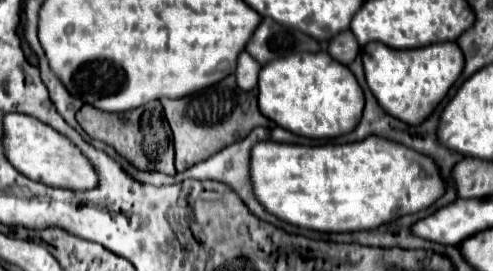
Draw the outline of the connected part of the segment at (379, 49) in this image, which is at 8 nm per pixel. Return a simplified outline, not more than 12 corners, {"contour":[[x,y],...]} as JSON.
{"contour":[[455,42],[361,50],[381,108],[413,126],[463,72]]}

